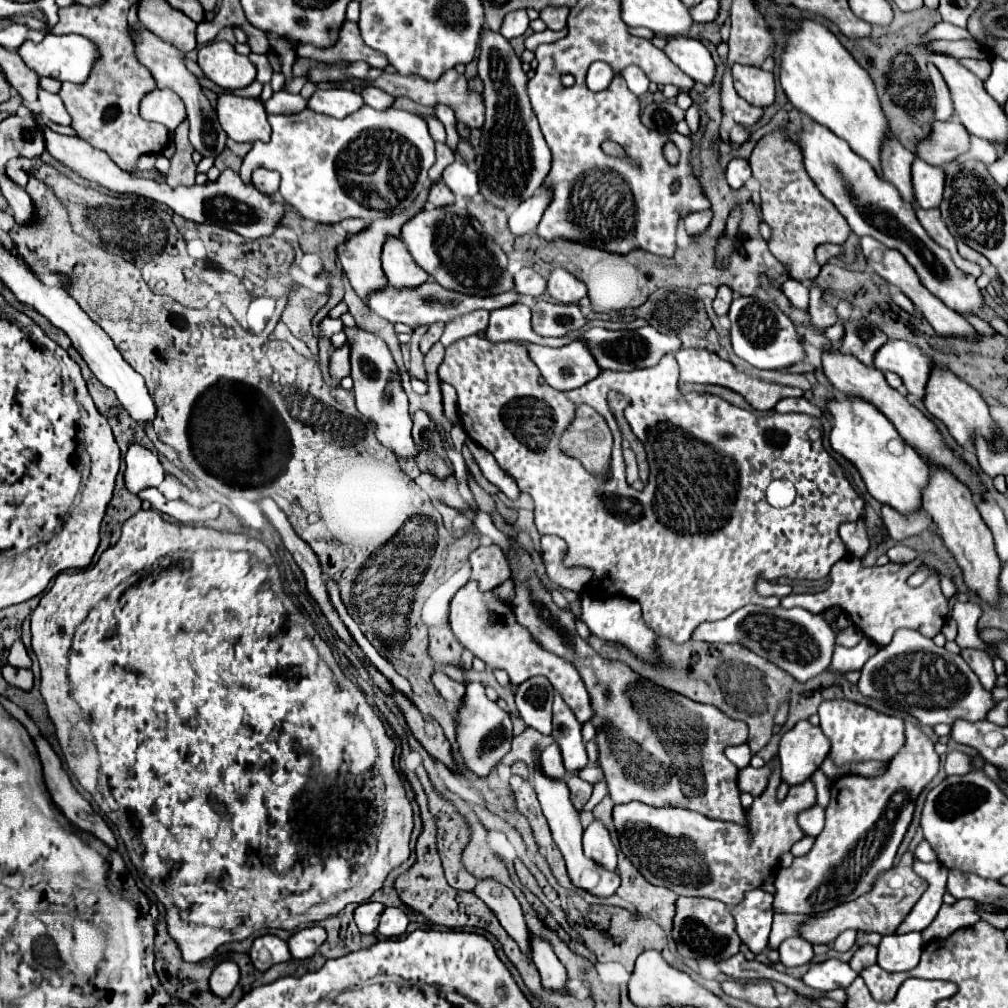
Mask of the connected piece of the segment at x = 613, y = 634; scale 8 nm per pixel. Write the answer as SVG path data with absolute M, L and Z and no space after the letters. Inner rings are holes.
M591 595L581 597L581 621L591 627L591 633L607 639L607 641L617 641L627 645L637 657L643 657L645 661L655 661L655 639L657 635L643 623L641 617L641 607L637 601L629 599L619 599L619 597L607 597L607 599L595 599Z

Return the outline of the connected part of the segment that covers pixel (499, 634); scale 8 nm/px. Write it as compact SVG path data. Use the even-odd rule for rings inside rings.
M469 581L467 585L463 585L449 603L449 625L457 641L465 649L469 649L481 661L485 661L487 667L507 671L513 685L521 685L533 675L545 675L581 723L591 719L593 711L589 709L589 695L585 685L569 685L569 661L555 659L555 655L549 655L547 651L543 651L533 641L533 635L529 633L529 629L517 623L513 607L501 601L493 589L481 591L477 581Z

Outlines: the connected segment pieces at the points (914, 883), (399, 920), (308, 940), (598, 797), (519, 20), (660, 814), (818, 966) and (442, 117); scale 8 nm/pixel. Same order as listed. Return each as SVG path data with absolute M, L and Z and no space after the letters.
M907 851L899 865L881 873L871 891L863 893L863 897L847 903L847 905L837 905L835 909L829 909L823 913L823 917L815 917L803 925L801 937L809 939L811 943L833 943L843 931L853 929L853 931L863 931L863 933L879 933L879 935L891 935L897 931L897 927L905 921L913 905L919 901L919 897L927 891L927 881L917 877L915 871L911 869L913 855Z
M387 907L381 915L381 923L379 923L379 933L385 935L385 937L399 937L405 933L407 929L407 915L403 909L397 909L397 907Z
M315 925L315 927L309 927L309 929L301 929L287 941L289 951L295 959L309 959L321 947L325 937L327 937L327 933L323 931L323 927Z
M600 781L593 785L593 792L589 801L585 804L582 811L587 811L593 808L608 794L608 788L605 781Z
M511 11L511 13L507 13L507 17L505 17L503 27L501 27L499 33L501 33L505 39L513 39L513 37L523 35L523 33L527 31L527 27L529 27L529 17L527 17L527 13L525 13L525 11Z
M774 756L769 785L759 797L755 797L753 805L745 809L743 825L709 821L705 815L681 807L649 807L639 801L615 805L613 823L621 851L651 885L667 887L677 895L717 899L735 907L743 901L747 891L761 887L779 867L781 855L805 837L797 817L801 811L811 809L817 803L815 787L809 779L791 785L787 797L779 801L777 779L781 779L780 769L780 760Z
M827 959L821 963L813 963L809 971L803 975L803 983L815 991L833 991L839 987L851 985L857 973L839 959Z
M437 105L435 107L436 117L447 127L447 132L457 131L457 121L452 109L444 105Z

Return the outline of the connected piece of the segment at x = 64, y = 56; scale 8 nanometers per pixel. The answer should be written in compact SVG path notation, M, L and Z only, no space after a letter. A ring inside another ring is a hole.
M47 33L41 43L35 43L31 39L25 41L17 49L17 53L37 75L53 77L53 79L59 79L59 81L71 81L71 83L83 83L87 79L87 73L91 71L91 65L95 61L95 57L99 55L95 45L91 45L91 41L87 41L85 37L79 37L79 35L51 35L51 33Z

